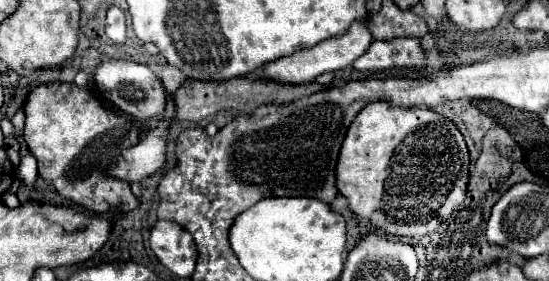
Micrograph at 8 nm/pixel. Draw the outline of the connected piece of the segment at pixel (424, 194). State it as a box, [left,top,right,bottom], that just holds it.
[336,103,468,237]

